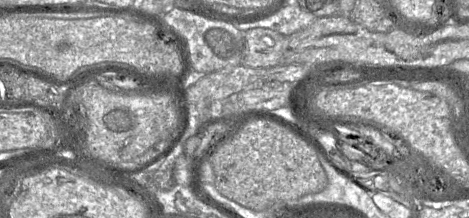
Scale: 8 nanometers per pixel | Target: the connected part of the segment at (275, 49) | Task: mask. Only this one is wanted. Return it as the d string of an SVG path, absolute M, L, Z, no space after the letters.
M253 28L244 34L242 65L269 68L281 62L281 50L286 36L271 29Z

